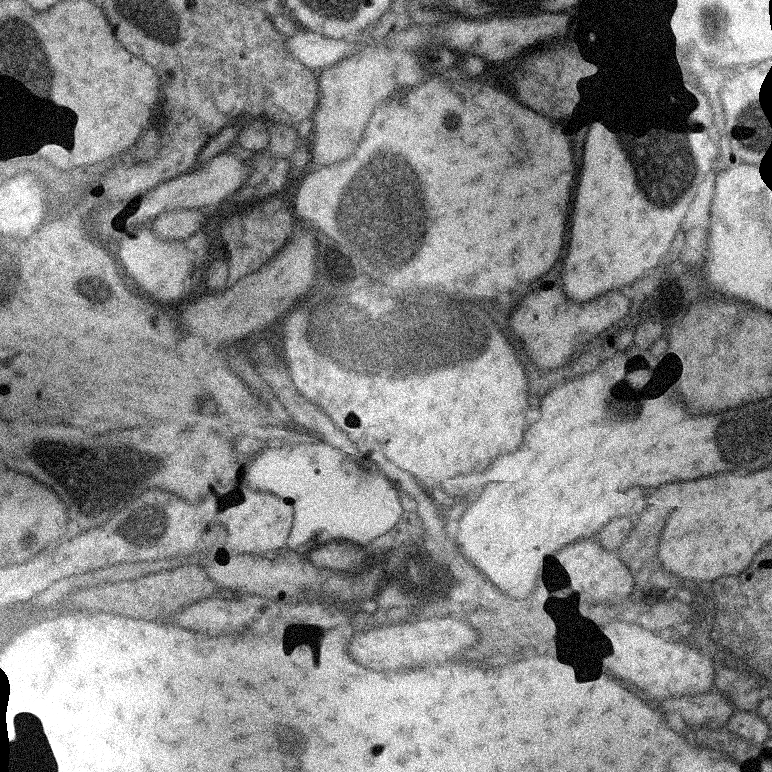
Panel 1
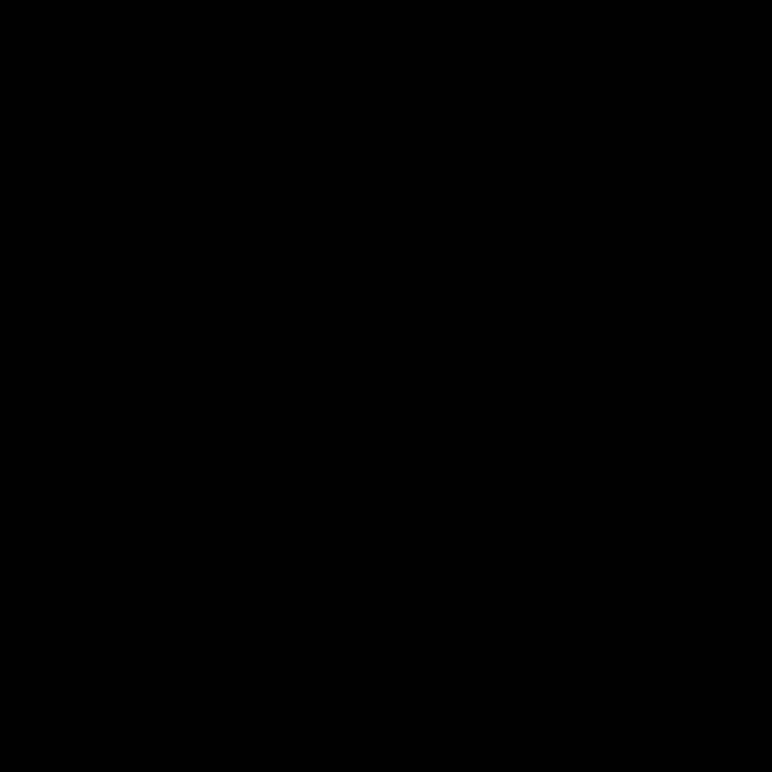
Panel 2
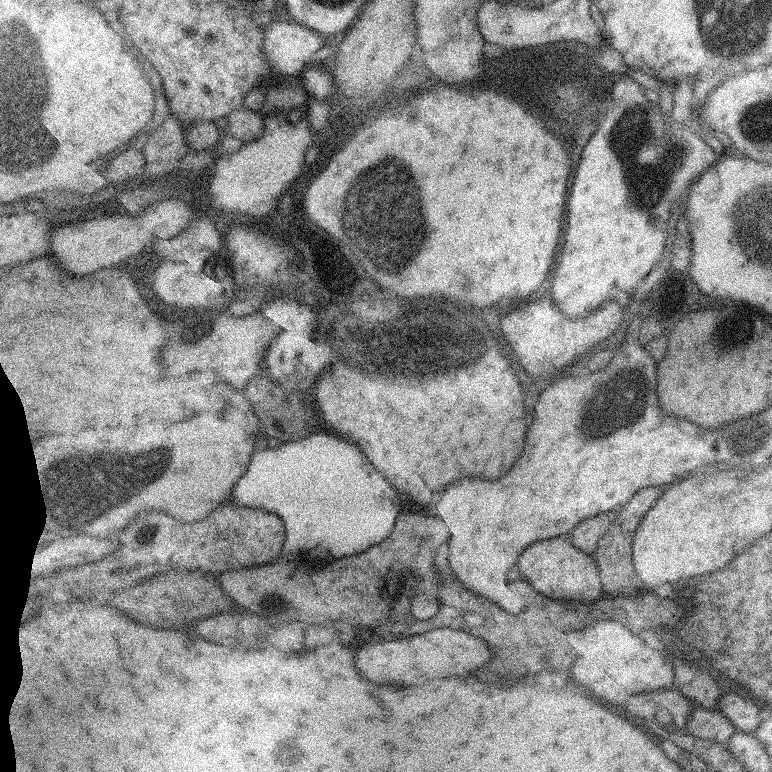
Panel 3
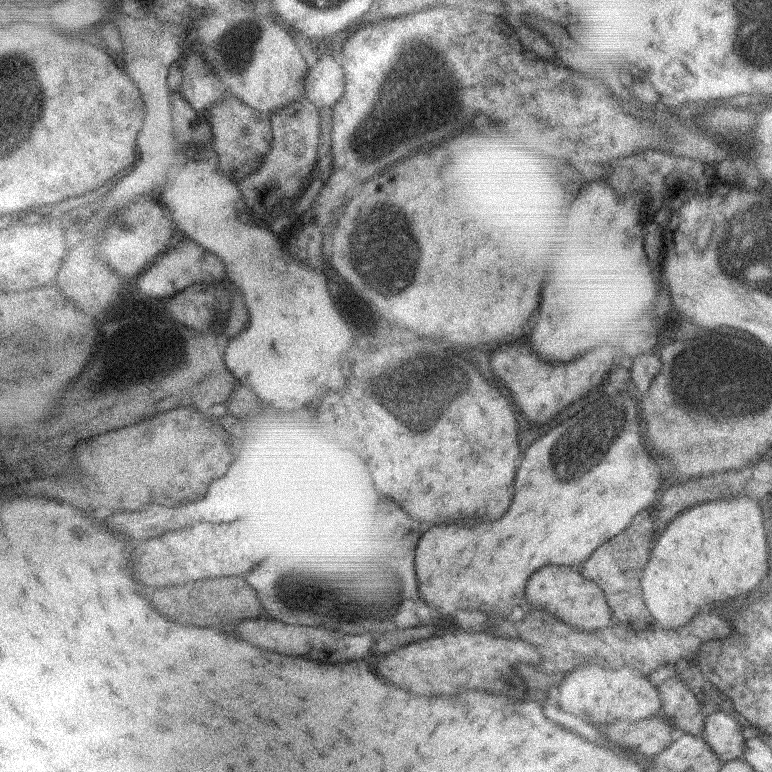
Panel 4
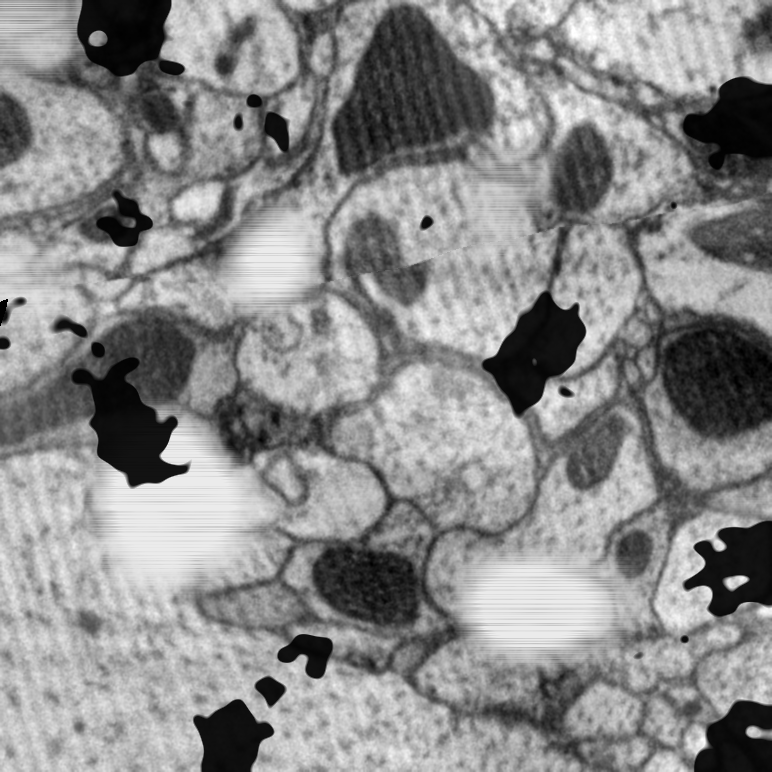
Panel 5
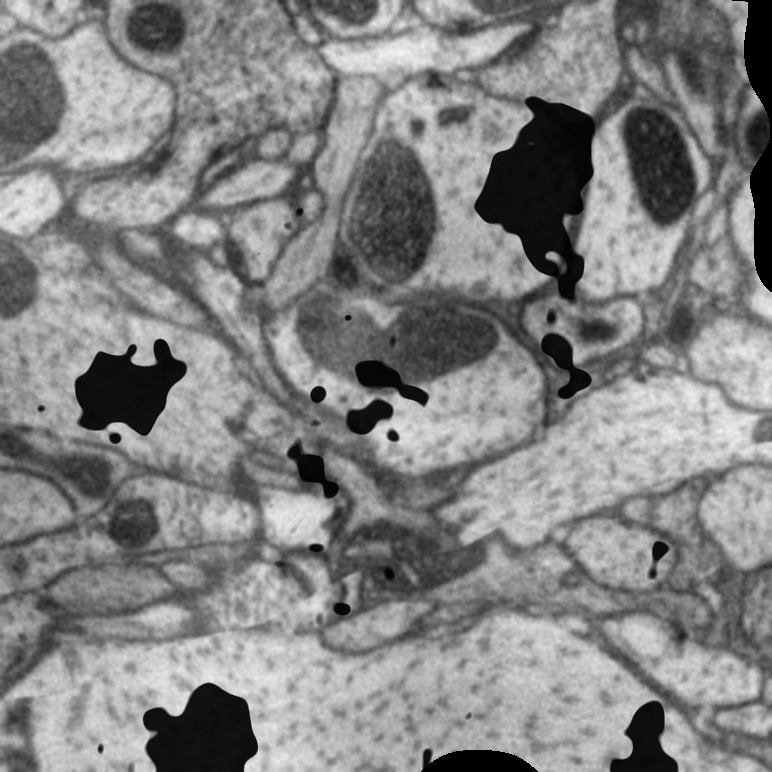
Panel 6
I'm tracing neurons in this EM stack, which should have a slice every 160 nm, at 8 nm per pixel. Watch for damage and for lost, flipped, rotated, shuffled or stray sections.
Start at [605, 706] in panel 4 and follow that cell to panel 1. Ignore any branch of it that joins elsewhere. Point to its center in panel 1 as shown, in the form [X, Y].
[662, 670]

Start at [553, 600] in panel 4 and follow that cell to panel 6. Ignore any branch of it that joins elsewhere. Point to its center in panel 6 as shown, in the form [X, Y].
[621, 555]

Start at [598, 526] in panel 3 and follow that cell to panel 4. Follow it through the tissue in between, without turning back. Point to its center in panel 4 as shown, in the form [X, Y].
[618, 567]

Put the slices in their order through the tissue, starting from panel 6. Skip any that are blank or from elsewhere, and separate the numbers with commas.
6, 1, 3, 4, 5

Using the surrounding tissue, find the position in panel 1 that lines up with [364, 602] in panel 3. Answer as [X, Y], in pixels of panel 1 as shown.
[370, 595]

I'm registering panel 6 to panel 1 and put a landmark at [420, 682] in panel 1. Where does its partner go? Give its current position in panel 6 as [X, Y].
[407, 660]

